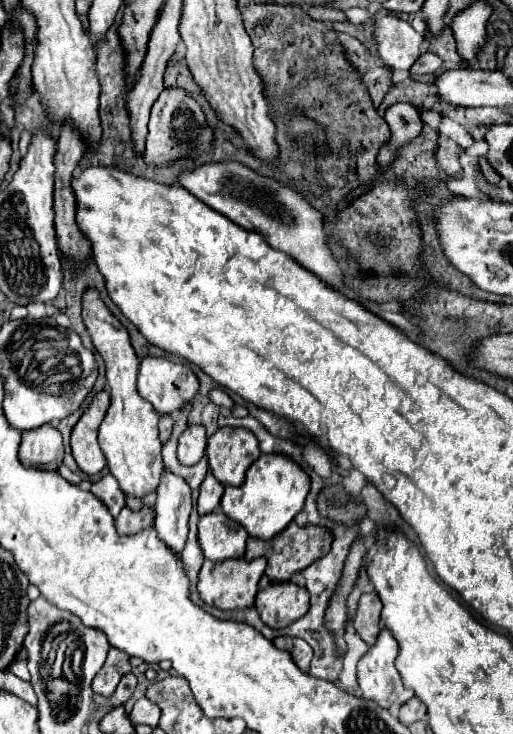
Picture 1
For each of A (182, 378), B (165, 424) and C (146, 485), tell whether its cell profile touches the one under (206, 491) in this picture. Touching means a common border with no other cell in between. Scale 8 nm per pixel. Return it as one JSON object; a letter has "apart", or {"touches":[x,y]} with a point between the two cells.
{"A":"apart","B":"apart","C":"apart"}

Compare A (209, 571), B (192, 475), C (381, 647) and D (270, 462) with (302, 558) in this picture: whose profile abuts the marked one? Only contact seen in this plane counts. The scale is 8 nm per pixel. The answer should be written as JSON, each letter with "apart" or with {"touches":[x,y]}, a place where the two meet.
{"A":{"touches":[258,557]},"B":"apart","C":"apart","D":{"touches":[274,535]}}

